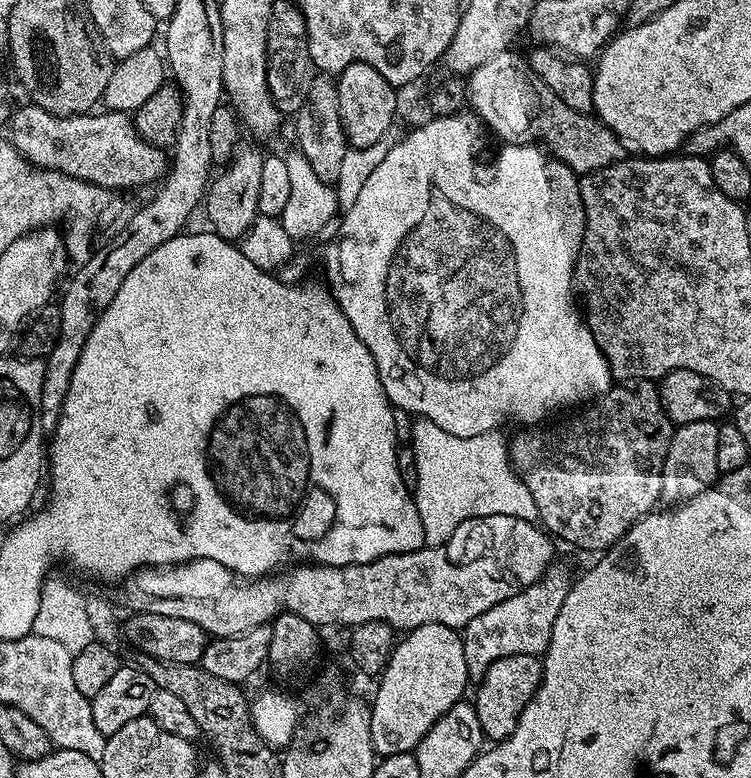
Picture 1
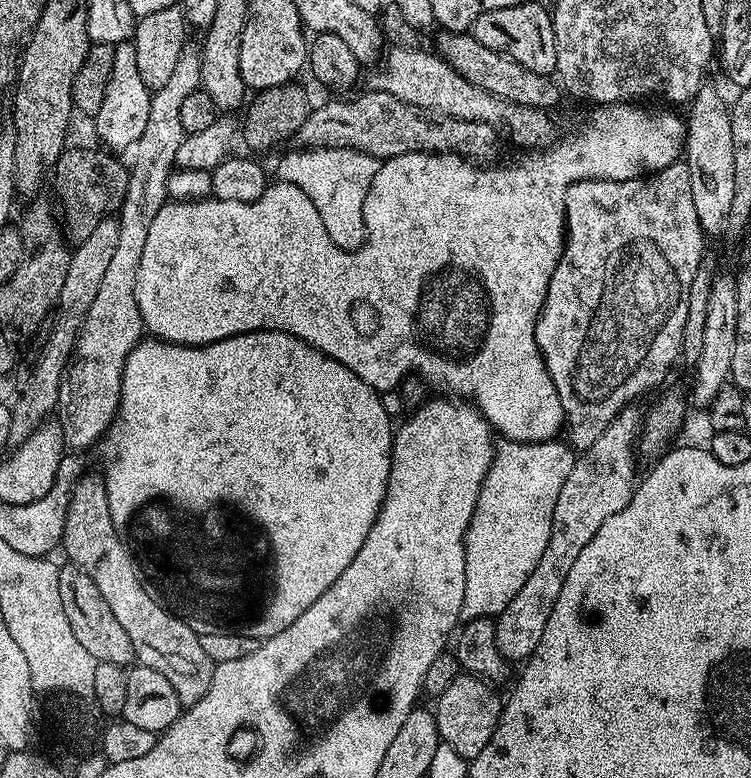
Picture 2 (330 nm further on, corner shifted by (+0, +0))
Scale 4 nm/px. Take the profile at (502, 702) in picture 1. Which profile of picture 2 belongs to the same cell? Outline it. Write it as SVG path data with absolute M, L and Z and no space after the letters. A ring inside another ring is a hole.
M461 674L453 678L442 695L435 697L434 715L440 739L443 743L454 746L454 750L458 750L458 754L462 754L466 761L470 762L478 754L482 754L482 749L486 742L490 742L500 721L502 700L496 697L492 688L495 687L479 676Z

